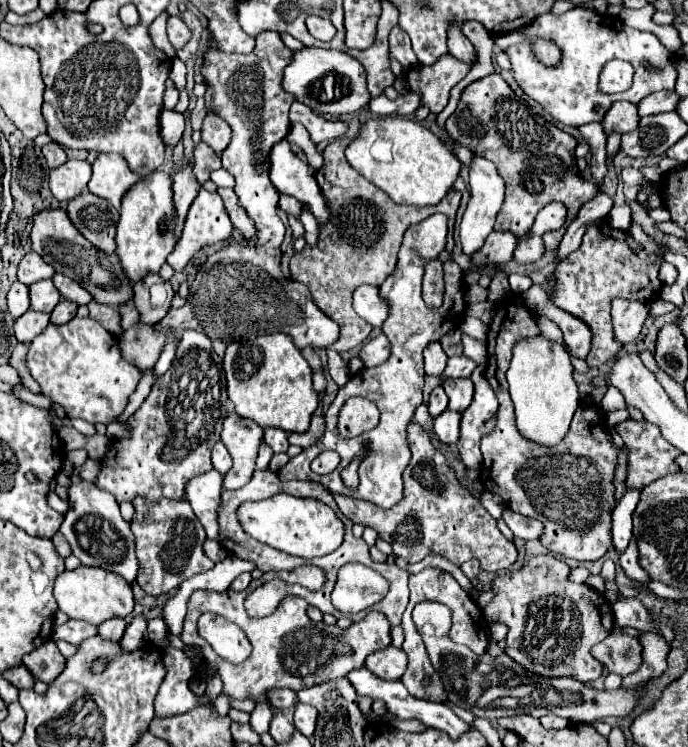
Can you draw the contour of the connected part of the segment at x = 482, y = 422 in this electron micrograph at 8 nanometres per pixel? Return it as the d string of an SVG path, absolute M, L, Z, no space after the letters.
M479 366L471 380L475 384L475 398L469 406L469 410L465 410L463 418L461 418L461 438L455 444L461 460L467 468L471 470L479 470L481 468L481 450L479 450L479 440L483 434L487 434L487 430L493 430L495 426L495 414L497 414L497 398L485 378L485 366Z

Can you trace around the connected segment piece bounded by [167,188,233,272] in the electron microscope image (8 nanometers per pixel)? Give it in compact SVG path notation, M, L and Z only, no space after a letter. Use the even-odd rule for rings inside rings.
M205 188L199 190L197 198L193 200L191 208L189 208L189 214L187 214L187 220L185 220L185 228L183 228L183 236L181 240L177 242L175 250L169 254L167 258L167 264L175 270L175 272L181 272L187 262L193 258L193 254L197 250L201 250L203 246L211 246L211 244L221 244L221 242L229 242L231 240L231 230L233 230L233 224L227 216L227 210L223 206L223 200L217 192L207 192Z

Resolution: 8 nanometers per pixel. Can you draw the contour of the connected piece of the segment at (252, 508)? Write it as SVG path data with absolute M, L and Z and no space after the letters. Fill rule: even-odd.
M279 493L263 502L249 502L249 508L239 508L239 522L247 534L257 538L263 544L269 544L277 550L283 550L301 558L325 556L337 550L343 542L343 522L335 518L335 512L317 500L297 498L297 496ZM289 508L289 510L287 510Z

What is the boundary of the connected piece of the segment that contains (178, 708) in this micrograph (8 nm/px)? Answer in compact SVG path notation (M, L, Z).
M167 648L163 652L163 662L167 676L157 694L155 714L181 714L197 706L197 702L209 702L207 696L195 696L189 690L189 680L195 676L196 670L185 652Z

